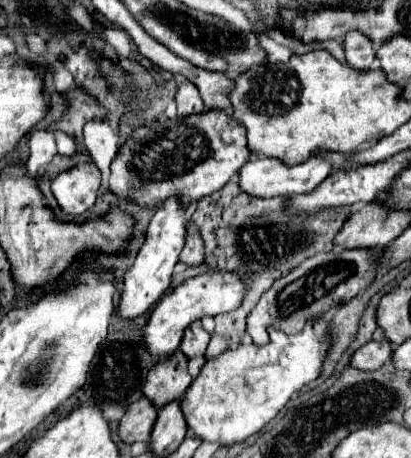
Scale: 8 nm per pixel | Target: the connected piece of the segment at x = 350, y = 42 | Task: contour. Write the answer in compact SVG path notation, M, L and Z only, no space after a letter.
M351 31L343 39L345 43L345 55L347 63L357 69L369 69L371 63L375 61L375 45L369 37L361 35L361 31Z

